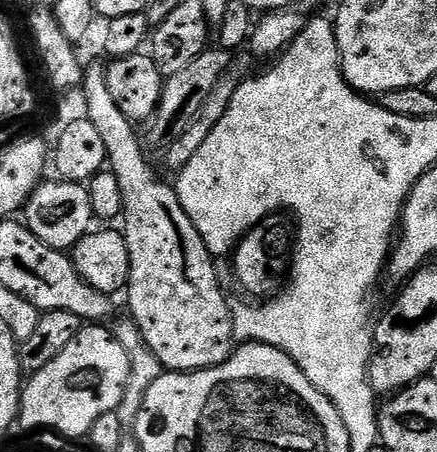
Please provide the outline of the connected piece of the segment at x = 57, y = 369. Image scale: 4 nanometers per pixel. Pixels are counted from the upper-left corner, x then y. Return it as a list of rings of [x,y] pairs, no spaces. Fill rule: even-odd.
[[[102,323],[87,324],[76,335],[76,339],[72,339],[72,343],[68,343],[68,347],[64,347],[64,351],[60,351],[52,363],[48,363],[48,367],[40,367],[40,371],[29,374],[22,387],[22,401],[18,404],[18,421],[23,430],[39,431],[45,424],[57,425],[66,433],[89,434],[100,415],[115,411],[129,385],[130,356],[106,327]]]

